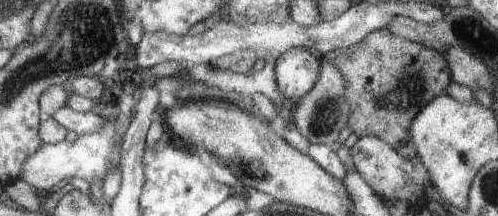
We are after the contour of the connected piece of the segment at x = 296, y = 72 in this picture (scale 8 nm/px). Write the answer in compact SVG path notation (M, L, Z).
M302 47L276 54L273 70L280 94L299 99L308 94L318 78L322 61L322 57Z

